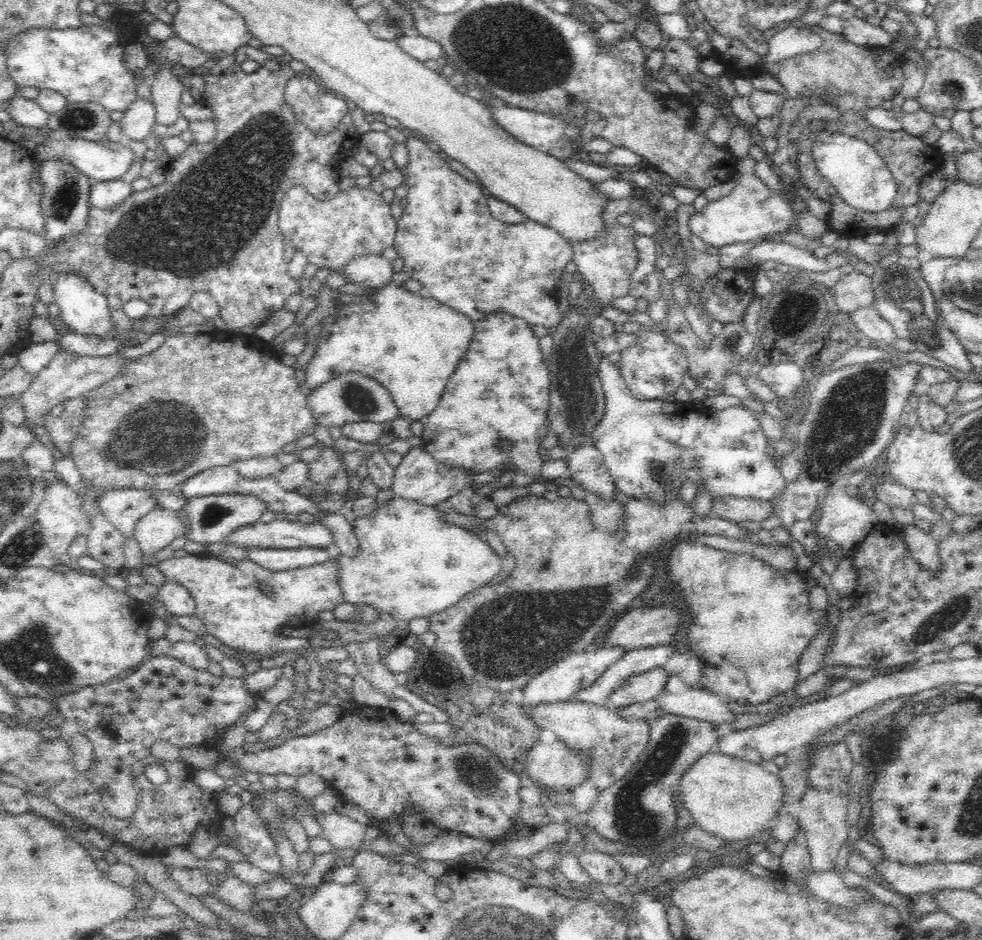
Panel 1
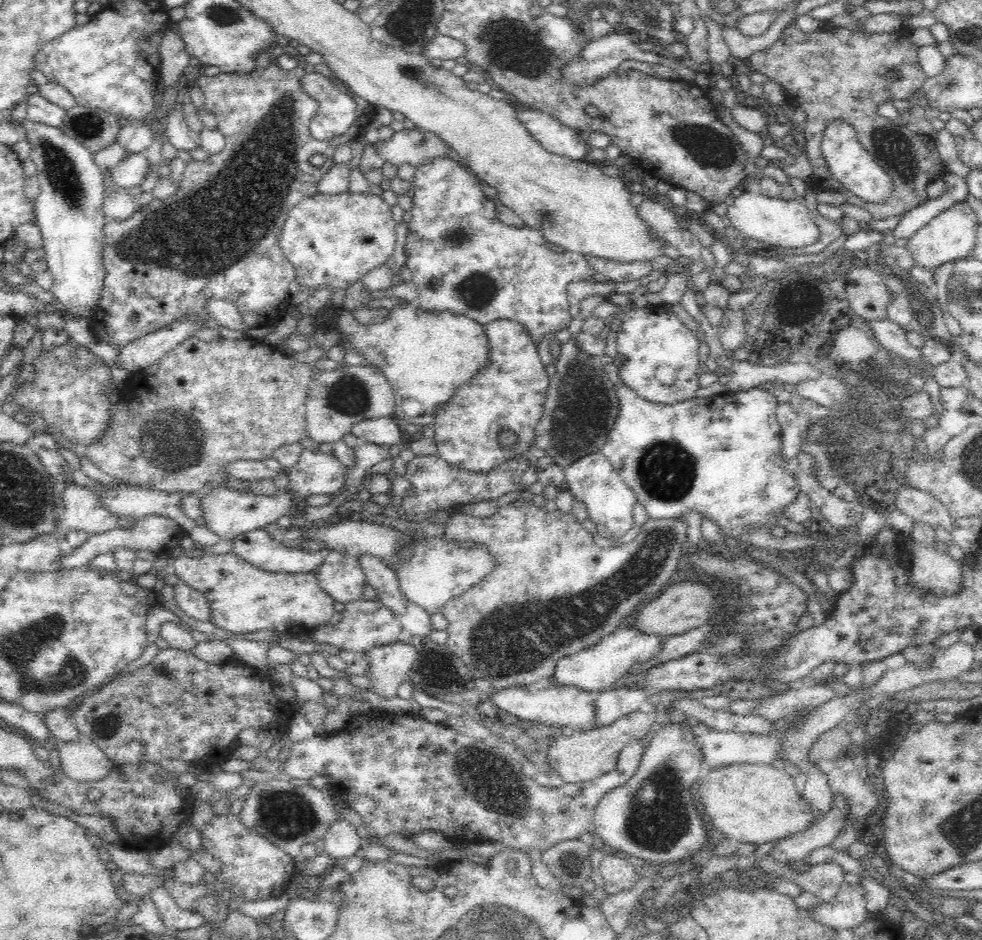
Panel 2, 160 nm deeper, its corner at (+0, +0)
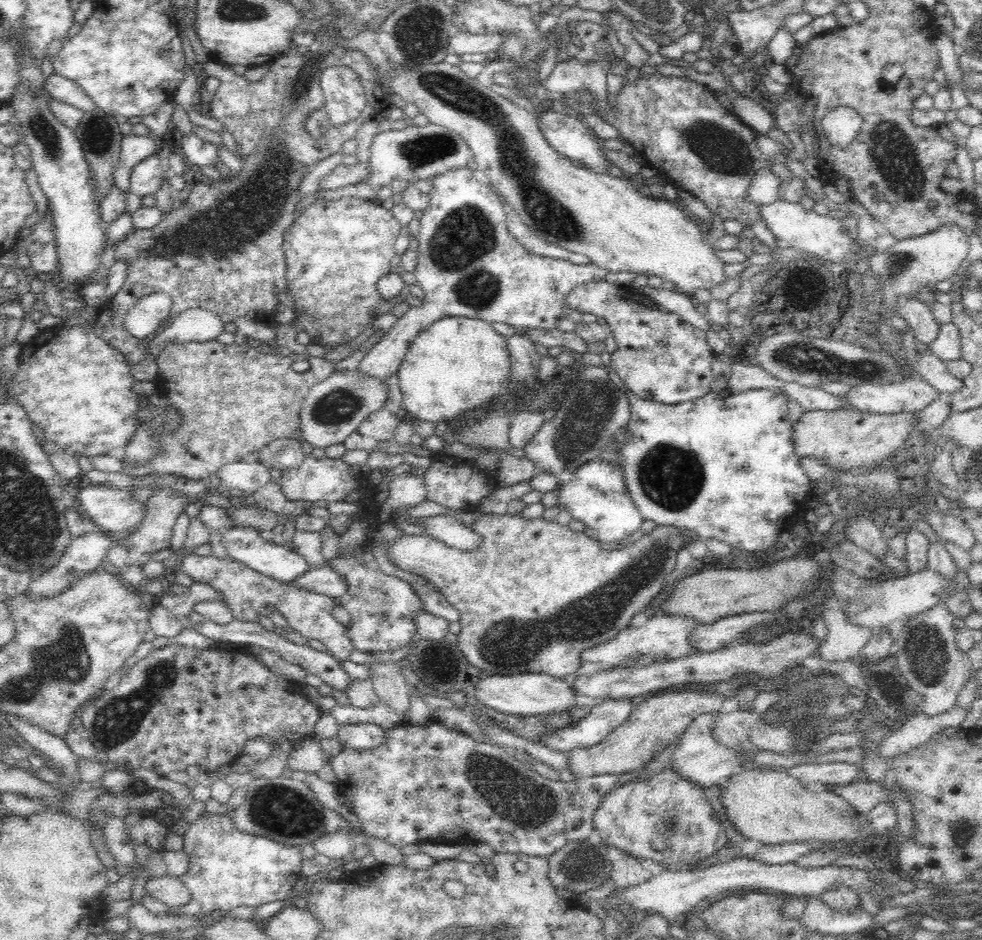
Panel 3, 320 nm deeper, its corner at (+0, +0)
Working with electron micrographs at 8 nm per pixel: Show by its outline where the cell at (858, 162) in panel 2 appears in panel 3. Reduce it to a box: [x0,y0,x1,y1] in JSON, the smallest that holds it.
[823,106,862,149]

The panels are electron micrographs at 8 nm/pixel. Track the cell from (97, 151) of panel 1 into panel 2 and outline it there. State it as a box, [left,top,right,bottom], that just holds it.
[109,153,151,190]

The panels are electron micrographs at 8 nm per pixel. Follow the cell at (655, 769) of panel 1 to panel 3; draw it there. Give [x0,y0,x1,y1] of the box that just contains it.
[593,767,727,870]

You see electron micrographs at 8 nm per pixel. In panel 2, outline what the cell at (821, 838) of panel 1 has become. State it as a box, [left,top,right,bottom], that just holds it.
[788,863,845,902]

